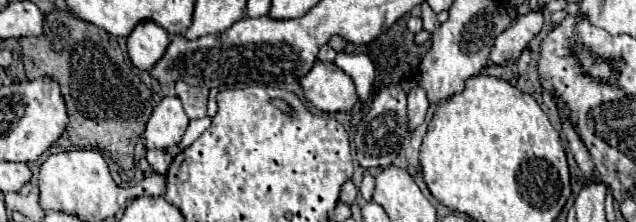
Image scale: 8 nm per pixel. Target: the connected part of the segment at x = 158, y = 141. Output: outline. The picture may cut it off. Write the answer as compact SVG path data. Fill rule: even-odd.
M164 97L146 123L146 149L168 149L180 143L188 123L182 101L178 97Z

